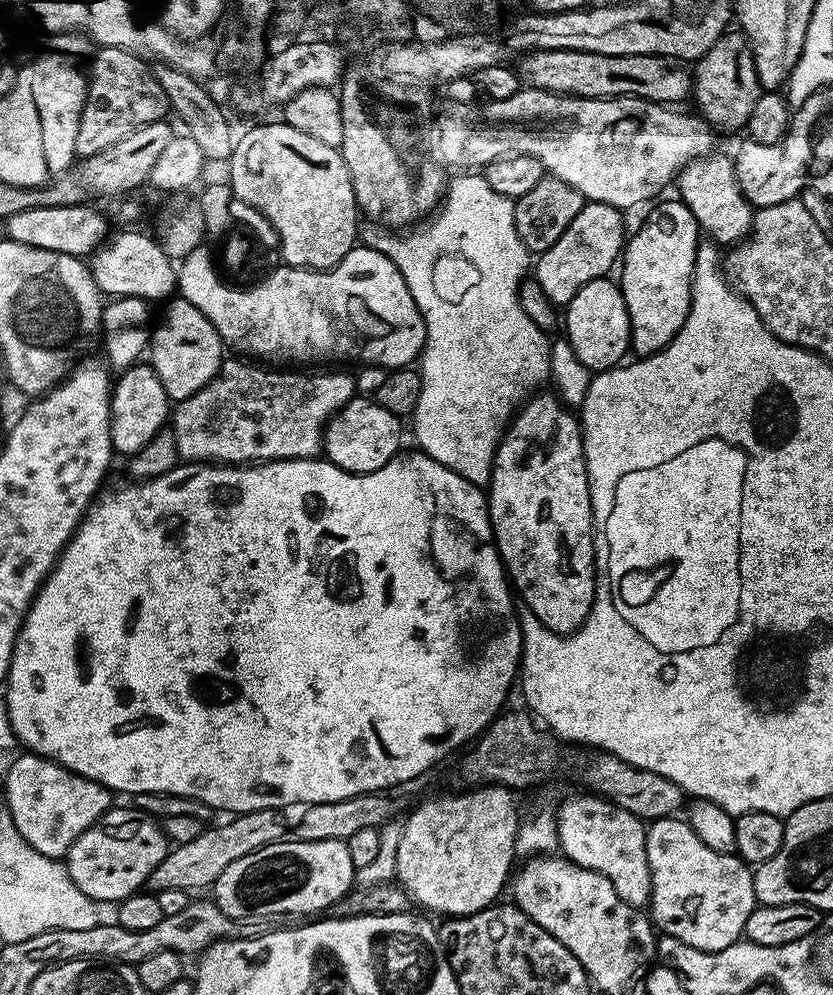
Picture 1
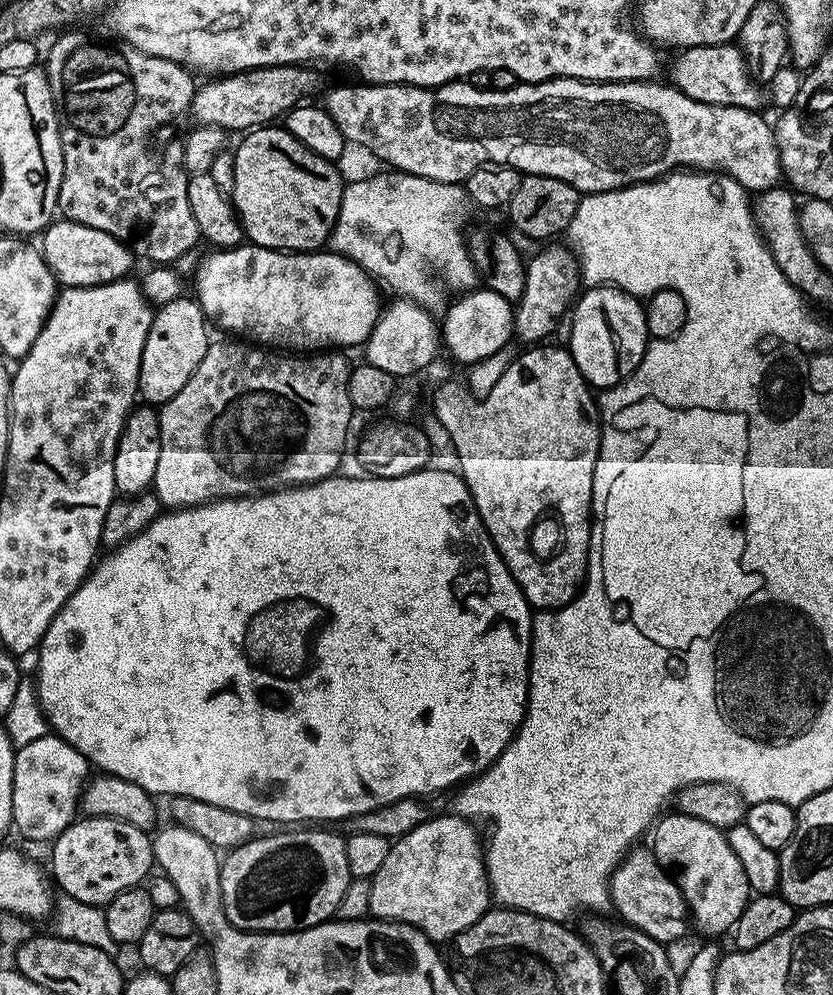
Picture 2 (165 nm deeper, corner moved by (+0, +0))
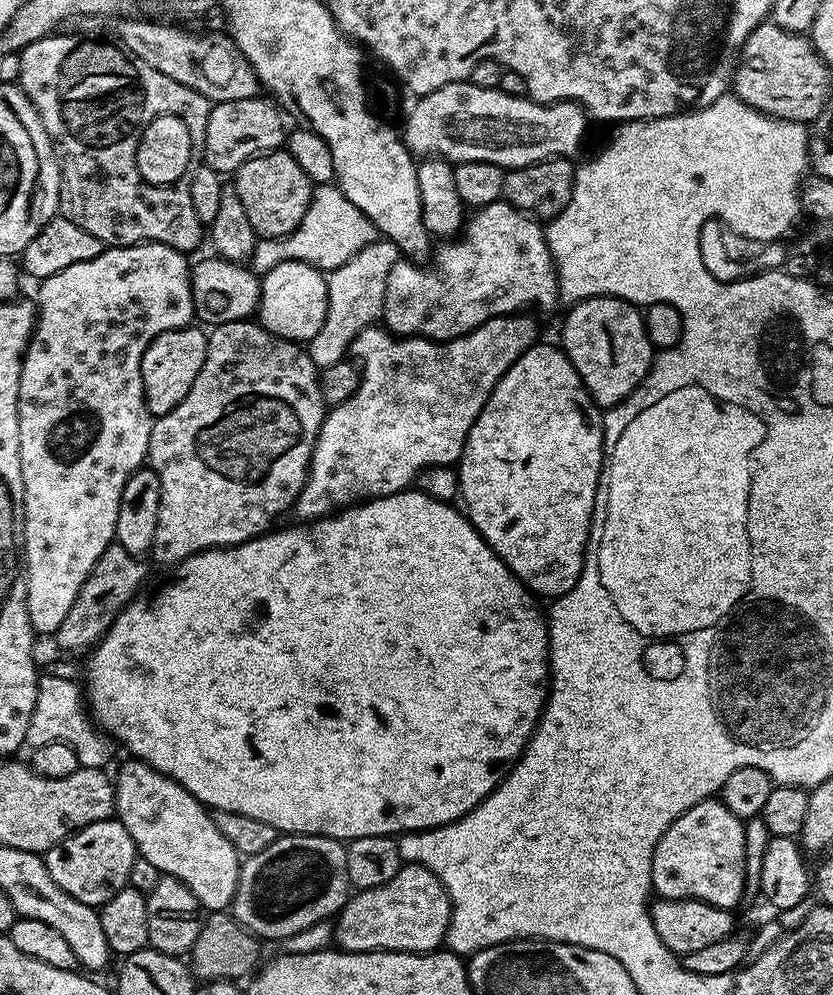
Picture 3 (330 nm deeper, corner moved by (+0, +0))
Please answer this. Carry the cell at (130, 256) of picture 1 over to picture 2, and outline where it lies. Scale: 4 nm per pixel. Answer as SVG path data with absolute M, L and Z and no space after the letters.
M53 219L39 237L38 247L44 261L50 266L57 285L64 288L102 286L125 279L132 268L134 253L127 243L121 242L102 230L82 226L73 220Z

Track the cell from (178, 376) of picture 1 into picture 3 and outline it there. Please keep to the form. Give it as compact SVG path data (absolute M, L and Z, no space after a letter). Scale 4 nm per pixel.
M200 326L166 330L150 342L140 363L140 377L144 383L144 401L153 417L165 416L186 398L186 394L190 394L194 378L198 378L198 370L202 370L202 362L206 362L207 349L208 338L205 329Z

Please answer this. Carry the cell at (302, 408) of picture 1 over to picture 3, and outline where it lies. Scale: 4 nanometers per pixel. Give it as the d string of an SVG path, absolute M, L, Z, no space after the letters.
M252 318L215 325L207 333L207 338L206 362L202 362L202 370L198 370L198 378L194 378L194 386L190 386L190 394L186 394L186 398L178 402L178 406L174 406L174 410L170 410L165 416L155 417L150 430L146 460L158 474L160 483L158 530L154 530L150 556L160 564L178 566L183 560L199 552L205 552L211 548L233 548L235 544L244 544L247 540L262 536L269 531L277 523L275 520L296 503L298 494L308 477L312 451L326 415L324 395L320 389L320 372L315 362L311 360L307 347L301 346L295 340L275 336Z

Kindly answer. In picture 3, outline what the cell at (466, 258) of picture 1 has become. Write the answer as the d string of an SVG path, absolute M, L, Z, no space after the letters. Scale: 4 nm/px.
M321 184L313 191L312 201L302 218L302 222L288 236L279 238L260 238L256 241L256 248L250 257L250 268L259 277L274 270L278 262L287 260L302 260L312 264L315 268L331 273L336 268L350 262L359 251L377 239L376 227L342 194L342 190L335 184Z

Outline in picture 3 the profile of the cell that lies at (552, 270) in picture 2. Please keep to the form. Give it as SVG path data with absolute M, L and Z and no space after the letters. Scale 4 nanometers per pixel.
M528 314L495 316L473 332L453 340L425 340L422 336L396 336L383 326L371 326L354 338L351 355L364 356L360 386L356 395L335 405L325 415L308 477L294 505L300 522L322 520L351 505L377 496L389 496L411 489L421 472L434 466L452 466L466 446L468 431L486 406L494 386L537 343L536 324Z

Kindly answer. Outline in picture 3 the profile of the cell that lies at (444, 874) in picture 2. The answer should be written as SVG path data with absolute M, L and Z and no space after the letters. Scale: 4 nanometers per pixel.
M404 864L398 870L398 874L394 874L394 878L390 878L390 882L386 882L382 887L361 888L355 894L349 895L348 901L344 904L344 909L340 911L334 920L334 944L341 952L434 952L445 943L451 917L452 899L448 896L448 892L442 886L440 879L426 866L422 866L421 864Z

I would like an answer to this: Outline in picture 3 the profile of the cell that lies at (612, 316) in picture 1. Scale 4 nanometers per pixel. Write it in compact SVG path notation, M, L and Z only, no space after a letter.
M595 294L588 300L571 305L567 311L568 317L564 320L562 347L570 358L574 370L578 370L586 390L592 395L593 402L599 404L601 409L607 410L614 407L615 404L620 404L646 379L654 359L654 349L646 334L641 309L626 300L618 299L617 296Z

